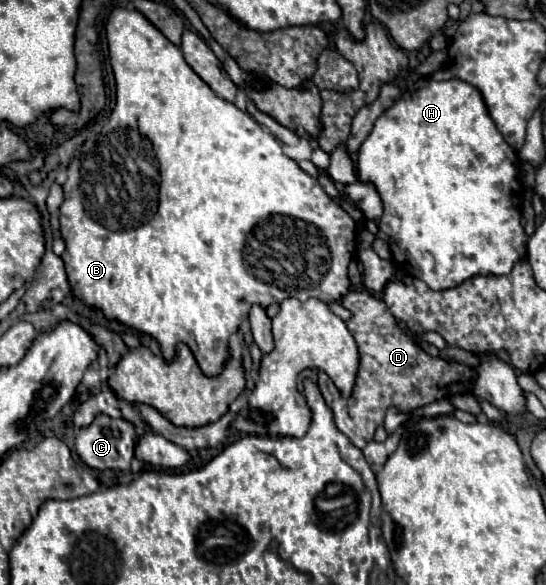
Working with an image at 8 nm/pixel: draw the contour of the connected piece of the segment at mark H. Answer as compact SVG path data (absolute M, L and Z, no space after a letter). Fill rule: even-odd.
M419 78L413 86L405 90L399 100L381 114L381 118L375 122L371 134L365 138L365 142L359 148L357 158L357 178L361 182L369 182L377 188L381 202L383 202L383 216L379 220L379 232L383 232L389 240L393 260L413 278L423 280L431 290L449 290L459 286L461 282L477 276L477 274L509 274L513 270L513 264L525 258L527 250L527 234L521 226L521 200L519 200L519 188L521 182L517 180L517 168L515 168L517 154L515 150L503 140L501 132L497 130L495 122L491 120L487 106L483 102L483 96L477 88L471 84L453 78L453 80L436 81L432 78Z

